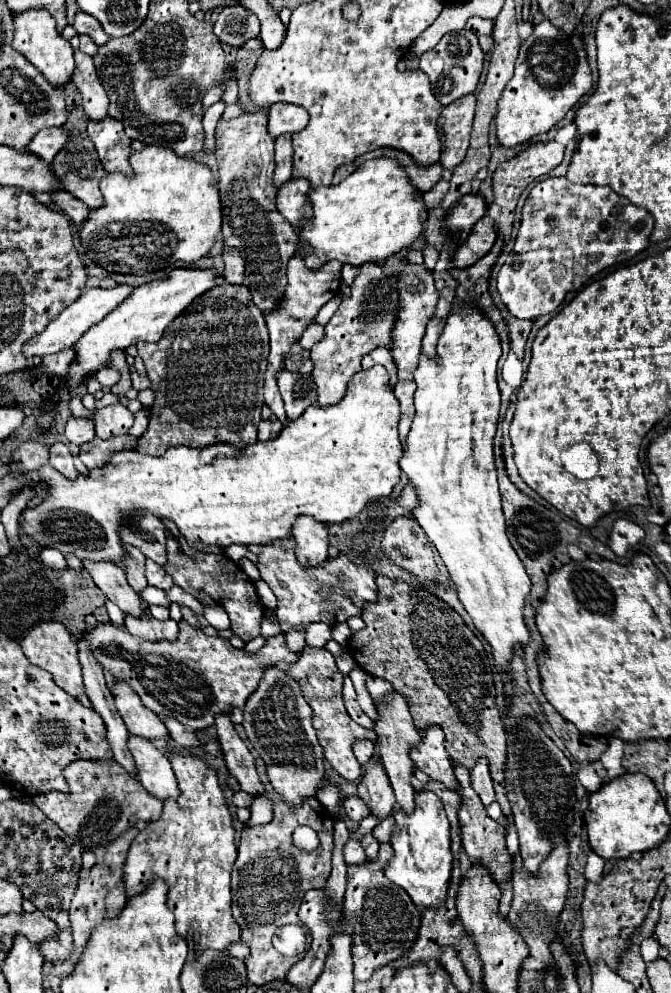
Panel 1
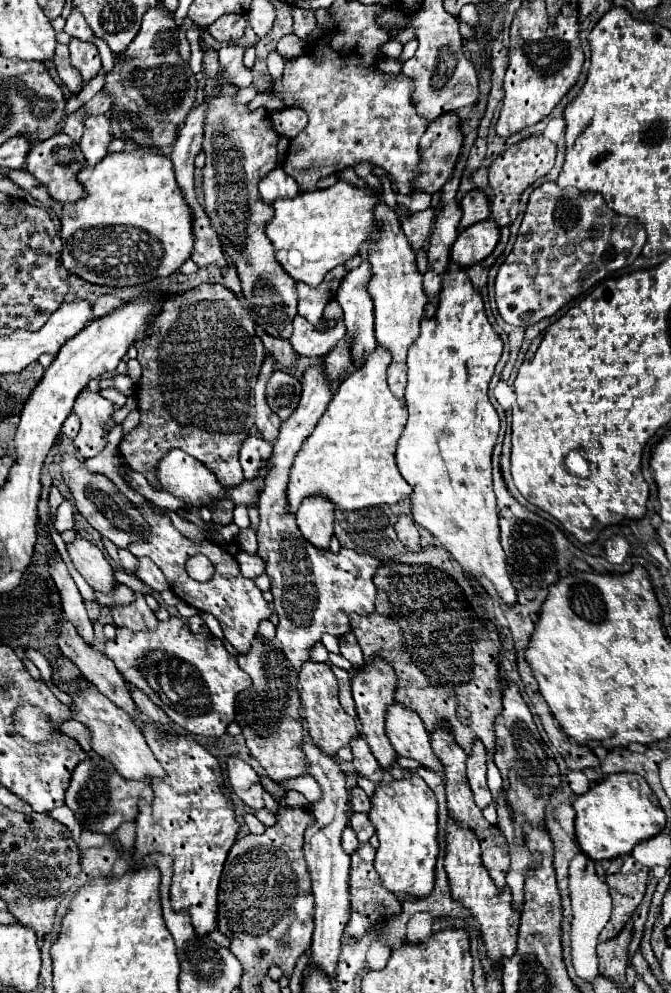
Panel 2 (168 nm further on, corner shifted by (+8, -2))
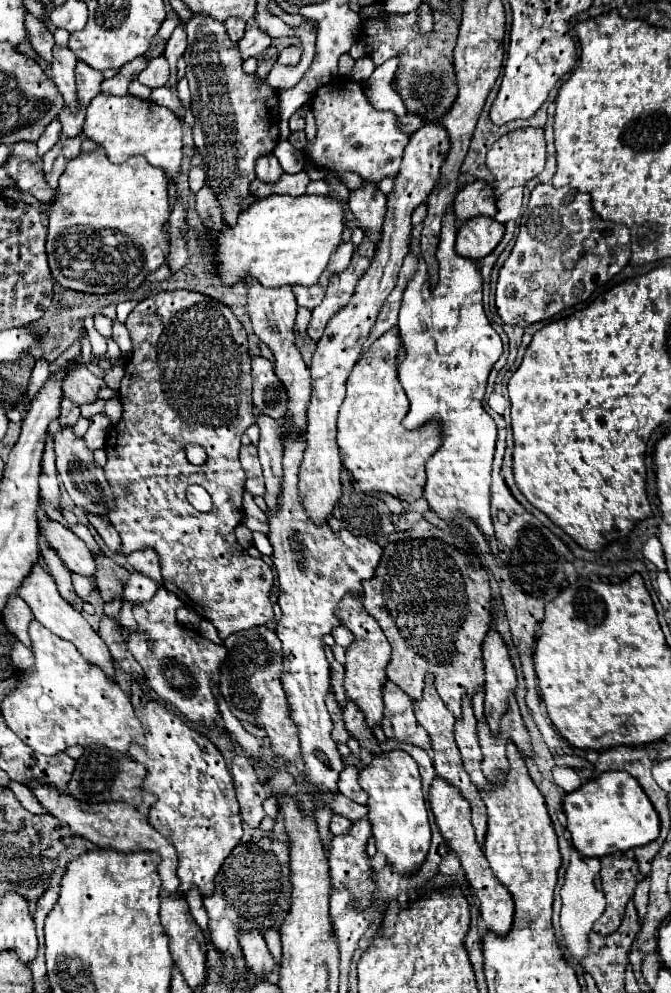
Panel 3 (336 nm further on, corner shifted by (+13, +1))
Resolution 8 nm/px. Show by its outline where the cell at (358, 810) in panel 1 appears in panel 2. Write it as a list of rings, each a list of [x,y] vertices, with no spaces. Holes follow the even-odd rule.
[[[354,786],[350,790],[350,804],[352,804],[352,812],[370,812],[370,798],[360,786]]]

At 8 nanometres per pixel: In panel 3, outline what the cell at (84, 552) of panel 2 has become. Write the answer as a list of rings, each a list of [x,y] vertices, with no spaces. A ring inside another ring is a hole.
[[[39,517],[39,529],[45,535],[47,543],[59,553],[59,557],[65,561],[65,565],[79,575],[93,577],[97,571],[97,563],[85,541],[81,541],[71,529],[67,529],[61,523],[41,519]]]

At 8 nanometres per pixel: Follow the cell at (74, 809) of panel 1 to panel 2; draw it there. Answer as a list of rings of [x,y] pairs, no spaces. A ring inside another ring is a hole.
[[[90,756],[80,762],[72,774],[72,782],[66,790],[66,806],[76,814],[82,828],[114,834],[122,822],[132,822],[138,816],[138,800],[152,800],[152,788],[148,782],[126,780],[118,774],[118,770],[100,756]]]

